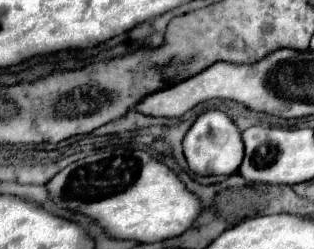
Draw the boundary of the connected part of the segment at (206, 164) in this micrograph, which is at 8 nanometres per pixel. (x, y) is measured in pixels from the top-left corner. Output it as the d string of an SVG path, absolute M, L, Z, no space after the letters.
M209 110L195 120L195 124L183 140L183 150L191 172L199 176L229 176L237 172L239 162L243 160L241 132L233 124L233 120L219 110Z

